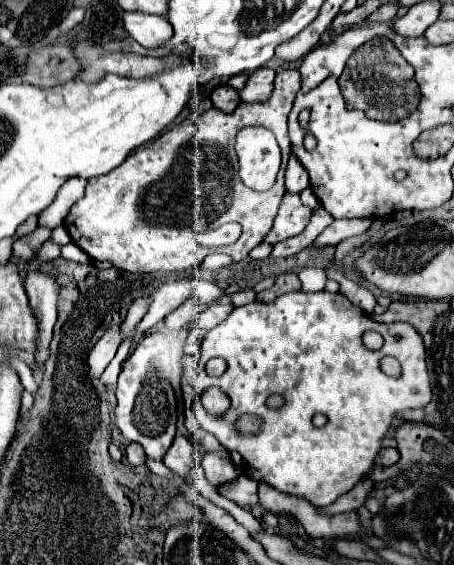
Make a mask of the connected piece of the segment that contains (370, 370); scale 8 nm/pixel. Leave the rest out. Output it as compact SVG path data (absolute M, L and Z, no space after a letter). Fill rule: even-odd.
M289 292L279 296L271 304L251 302L233 312L213 330L207 332L199 362L205 366L207 360L221 356L227 360L227 370L221 376L205 374L205 388L219 386L231 400L229 410L223 416L213 416L205 412L201 398L195 396L195 416L203 430L211 432L231 454L233 464L241 474L247 474L259 482L309 500L315 506L329 506L341 494L349 492L373 466L377 450L381 450L381 440L385 432L393 426L395 412L407 408L423 408L431 400L431 384L425 364L425 346L413 326L405 322L379 324L369 318L359 306L351 304L343 294L331 292ZM367 330L375 330L383 336L383 346L379 350L365 348L361 336ZM401 334L401 340L395 336ZM395 356L401 362L403 374L391 378L381 372L381 358ZM279 394L285 404L277 410L267 406L267 398ZM241 414L257 414L263 418L263 428L257 436L235 436L235 420ZM313 414L327 414L329 422L323 428L311 424Z

